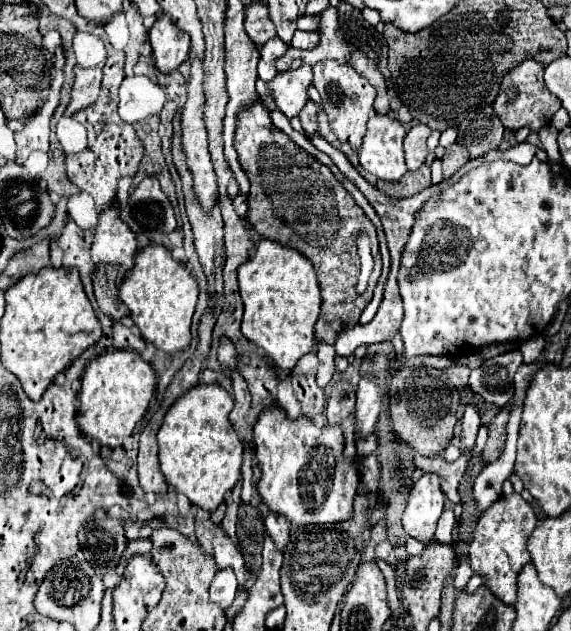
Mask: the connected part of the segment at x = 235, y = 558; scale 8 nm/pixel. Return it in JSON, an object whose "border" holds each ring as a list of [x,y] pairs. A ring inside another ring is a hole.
{"border":[[[198,509],[196,515],[196,537],[204,553],[214,559],[218,569],[222,567],[234,569],[238,585],[240,589],[244,589],[244,557],[230,541],[230,537],[222,531],[222,527],[210,521],[210,513],[204,509]]]}

